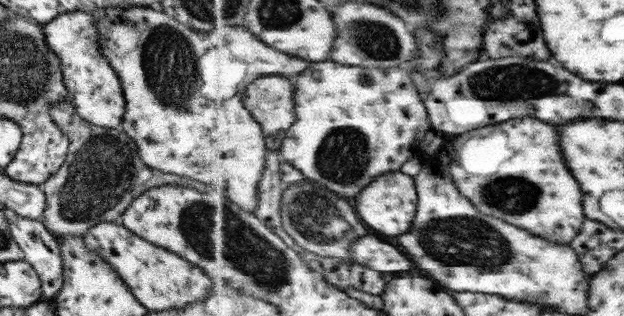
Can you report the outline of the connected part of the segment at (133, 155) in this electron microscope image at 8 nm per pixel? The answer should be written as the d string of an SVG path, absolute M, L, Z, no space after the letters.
M67 103L63 104L54 104L50 105L48 109L48 116L52 119L52 122L60 129L60 132L68 139L68 152L66 152L65 159L63 163L59 166L58 171L52 176L49 176L48 180L45 180L41 183L38 187L43 192L45 196L45 203L46 208L42 213L40 221L46 227L46 230L49 230L50 234L55 238L59 238L59 236L70 235L70 236L82 236L89 228L92 228L95 224L100 222L117 222L119 216L124 212L124 209L136 198L141 192L144 192L146 189L150 187L158 186L158 185L165 185L168 182L172 182L170 178L174 178L174 176L168 176L166 172L160 172L155 170L155 168L150 168L146 166L142 161L141 158L138 156L138 151L135 145L135 142L129 137L124 134L119 129L112 129L112 128L100 128L99 126L94 126L82 120L73 109L73 106L70 106Z

